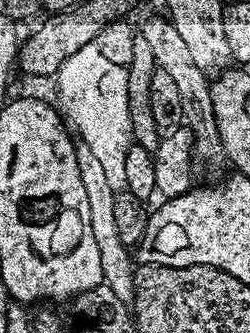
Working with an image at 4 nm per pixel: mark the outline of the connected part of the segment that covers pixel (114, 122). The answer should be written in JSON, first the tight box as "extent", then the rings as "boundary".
{"extent":[55,42,134,190],"boundary":[[[94,42],[72,54],[57,72],[55,81],[56,92],[60,95],[59,111],[73,129],[76,127],[80,131],[79,139],[90,146],[92,153],[98,157],[98,163],[103,167],[110,186],[117,190],[124,188],[126,150],[134,143],[130,130],[127,81],[127,69],[107,61]]]}

